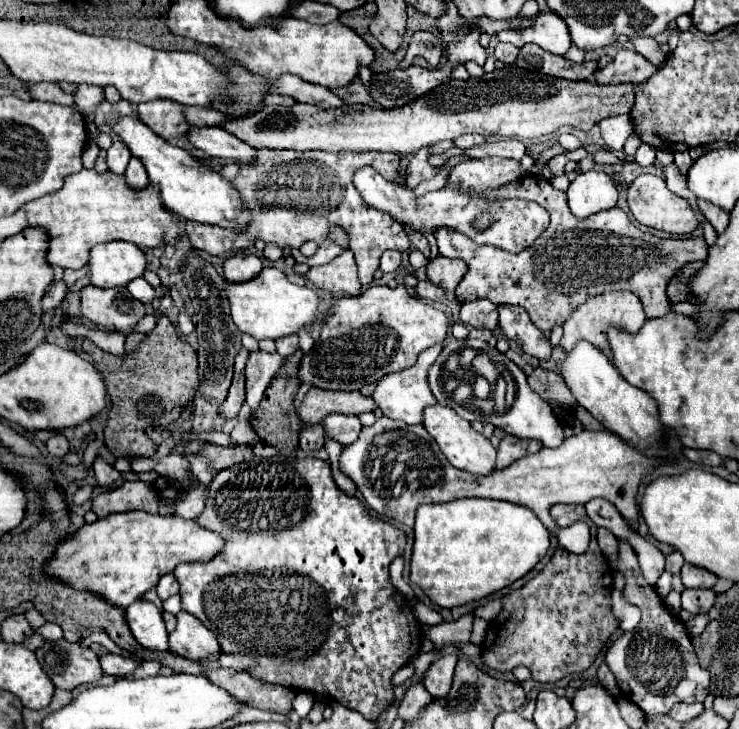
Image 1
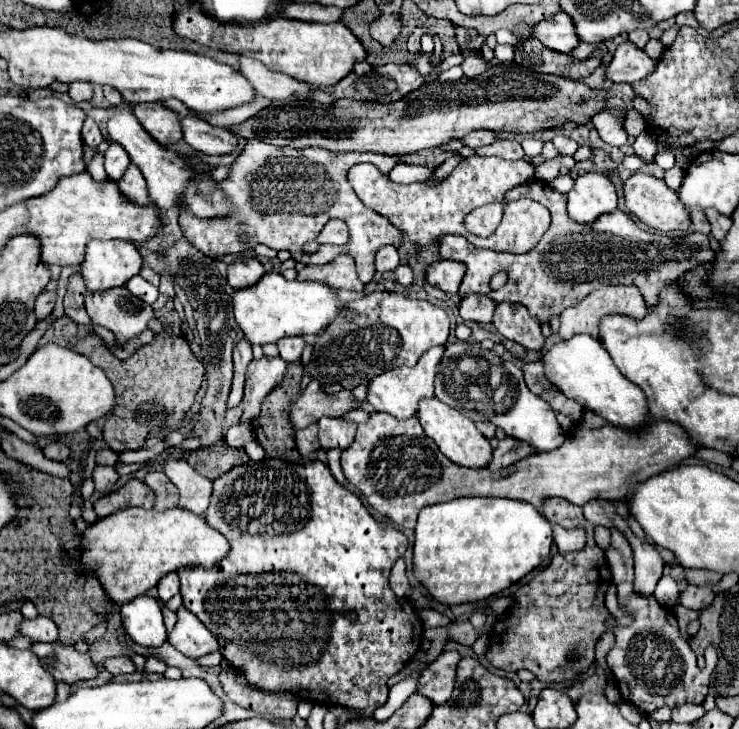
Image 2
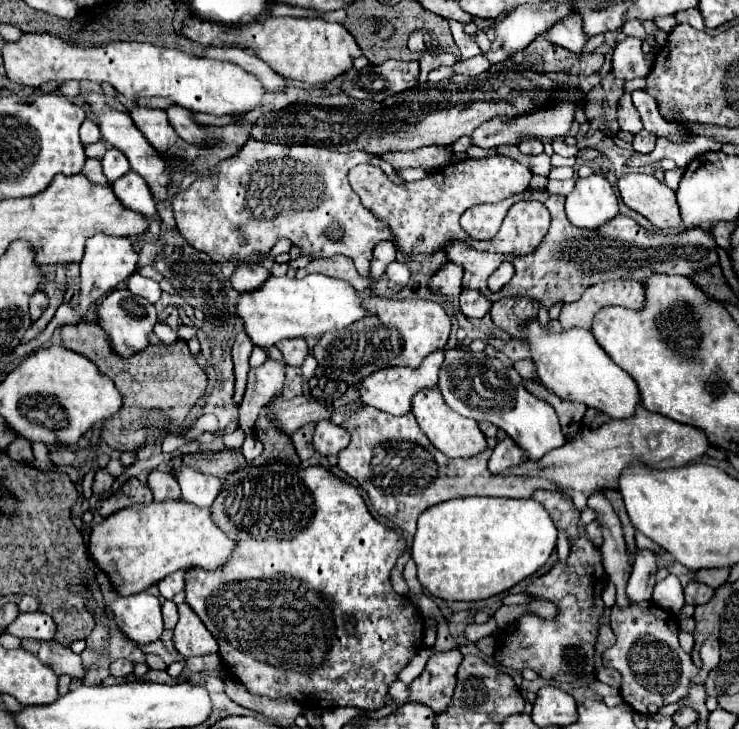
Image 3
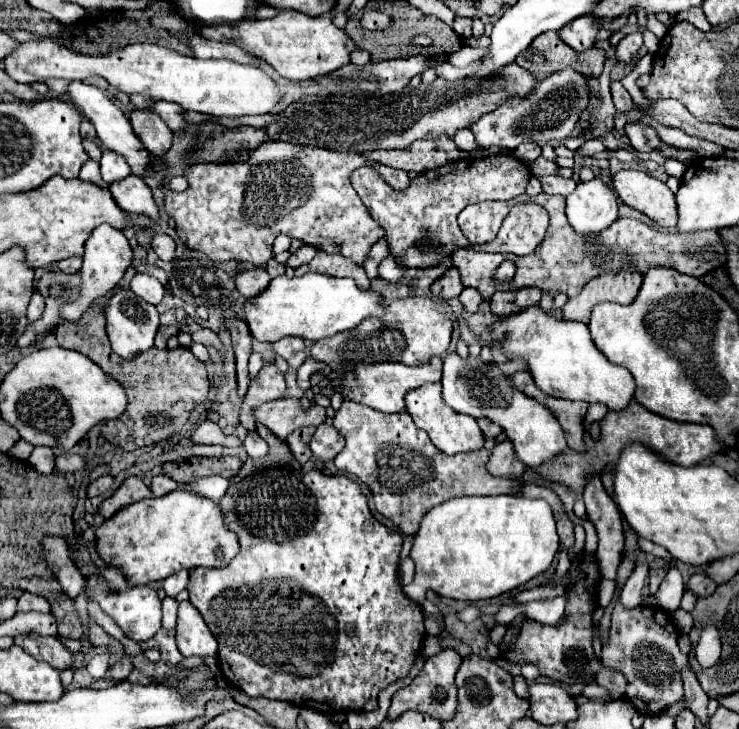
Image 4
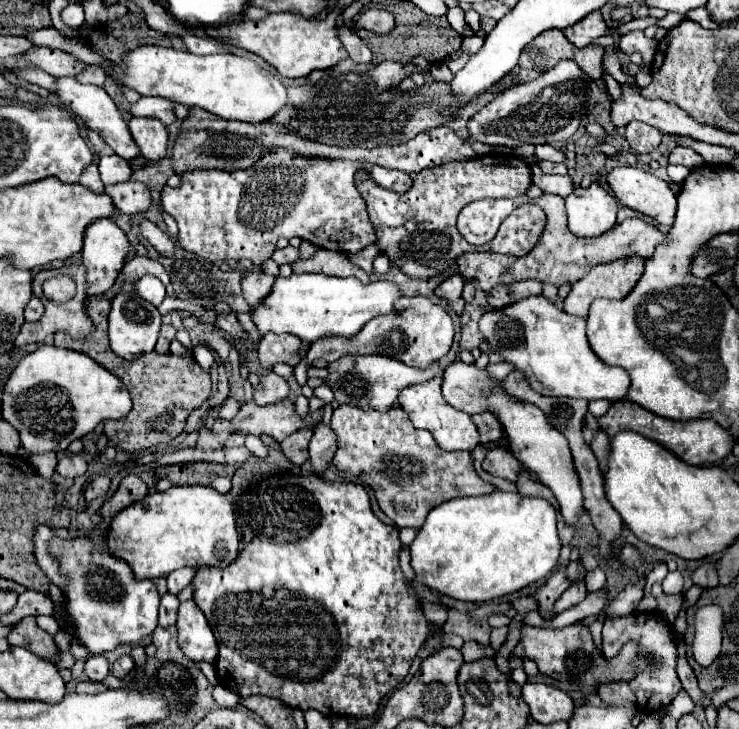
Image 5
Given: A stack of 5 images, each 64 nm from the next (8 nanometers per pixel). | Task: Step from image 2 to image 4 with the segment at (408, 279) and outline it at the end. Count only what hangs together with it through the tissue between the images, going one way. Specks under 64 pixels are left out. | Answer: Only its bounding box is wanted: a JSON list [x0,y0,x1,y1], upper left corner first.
[380,258,406,282]

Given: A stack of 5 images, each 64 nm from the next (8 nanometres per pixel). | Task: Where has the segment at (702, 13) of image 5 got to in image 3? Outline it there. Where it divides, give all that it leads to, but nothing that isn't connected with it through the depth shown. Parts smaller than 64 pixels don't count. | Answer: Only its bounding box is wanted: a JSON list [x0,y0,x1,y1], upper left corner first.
[676,8,706,30]

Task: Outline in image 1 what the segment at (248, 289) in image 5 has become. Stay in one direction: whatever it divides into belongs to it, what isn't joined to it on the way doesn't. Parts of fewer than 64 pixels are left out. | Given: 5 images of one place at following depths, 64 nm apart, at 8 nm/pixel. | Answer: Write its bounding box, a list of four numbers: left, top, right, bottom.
[222,252,262,282]

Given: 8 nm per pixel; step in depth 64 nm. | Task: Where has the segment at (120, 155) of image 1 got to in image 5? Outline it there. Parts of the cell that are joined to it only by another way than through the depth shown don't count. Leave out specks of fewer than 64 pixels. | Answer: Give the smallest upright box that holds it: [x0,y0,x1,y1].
[98,154,132,184]

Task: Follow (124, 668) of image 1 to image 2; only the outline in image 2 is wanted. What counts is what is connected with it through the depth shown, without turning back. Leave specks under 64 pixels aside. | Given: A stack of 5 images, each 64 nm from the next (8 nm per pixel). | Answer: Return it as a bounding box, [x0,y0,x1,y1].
[102,656,136,676]

